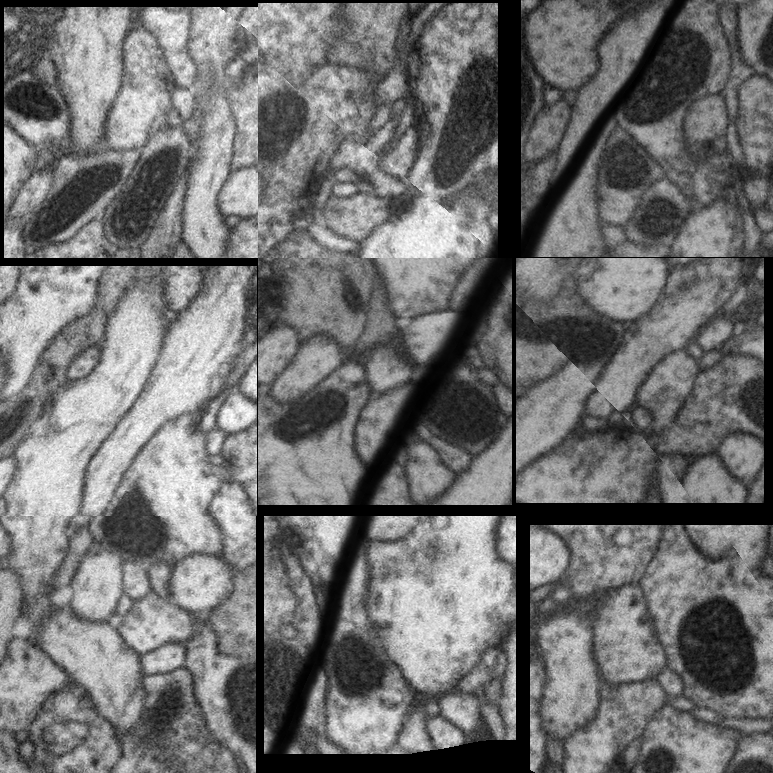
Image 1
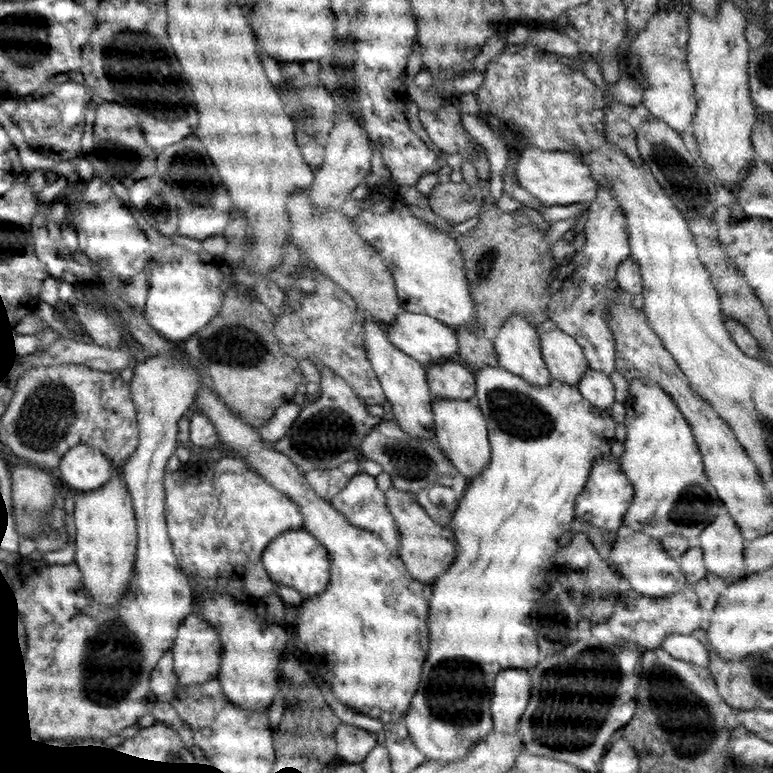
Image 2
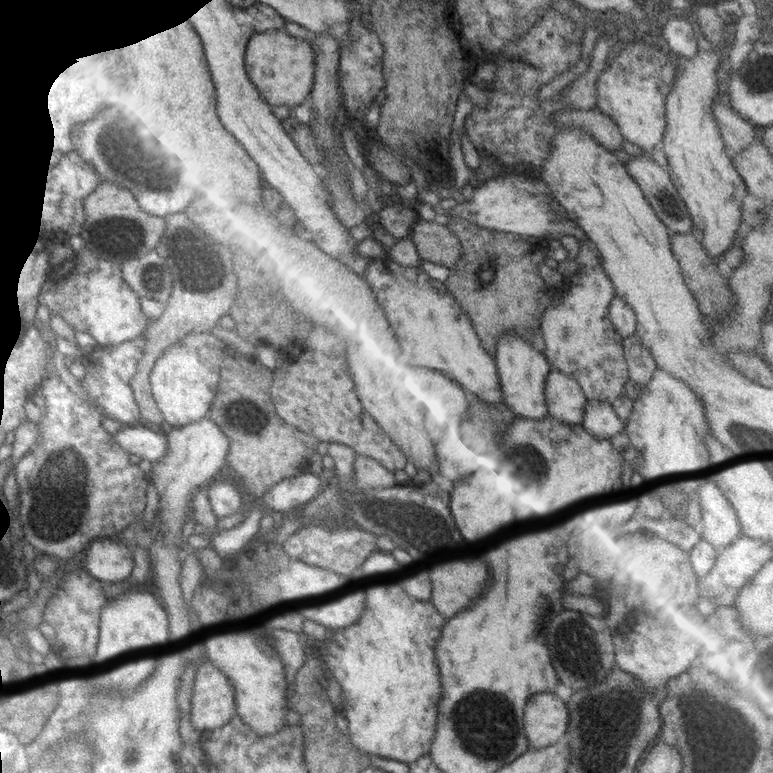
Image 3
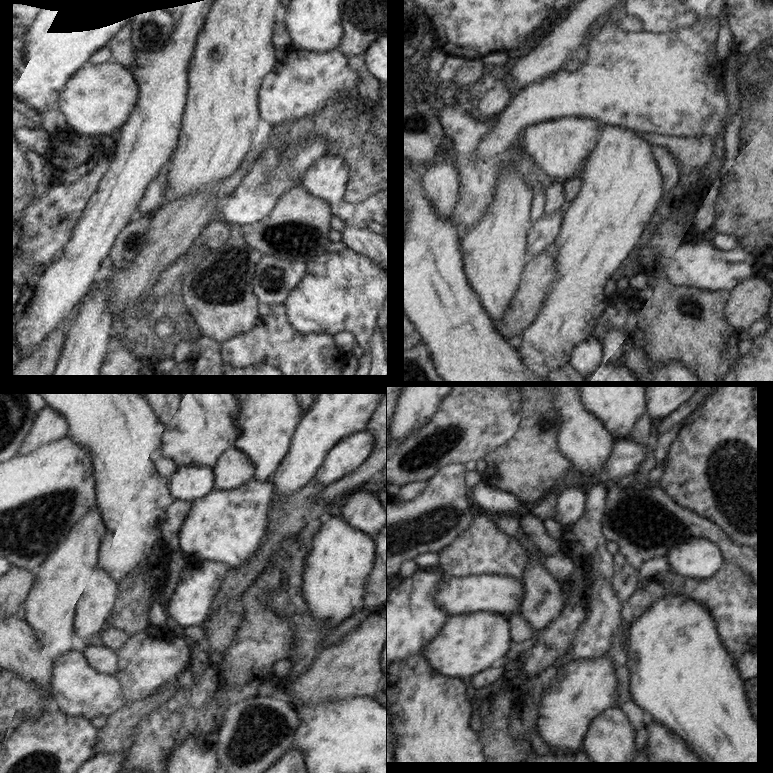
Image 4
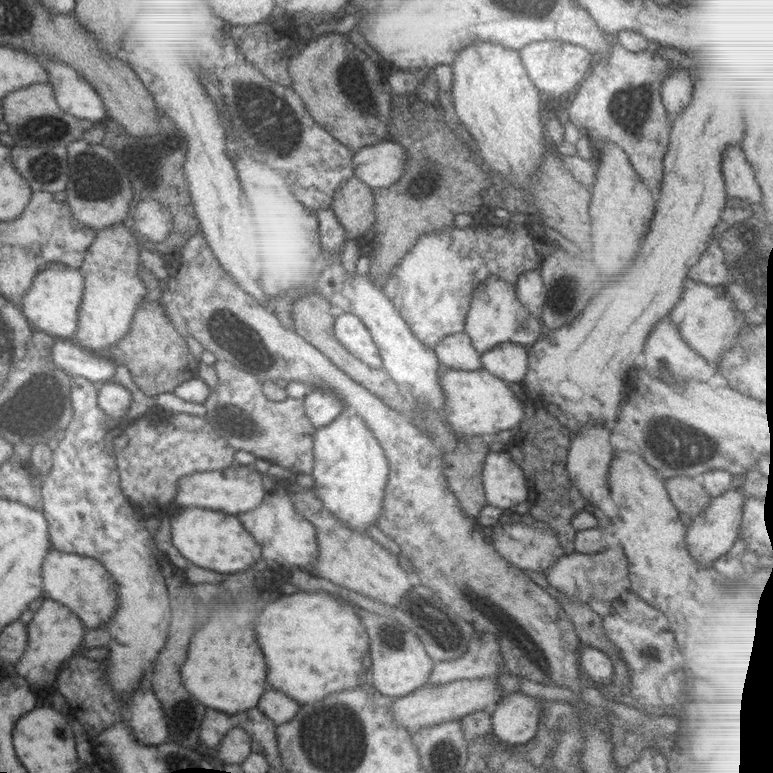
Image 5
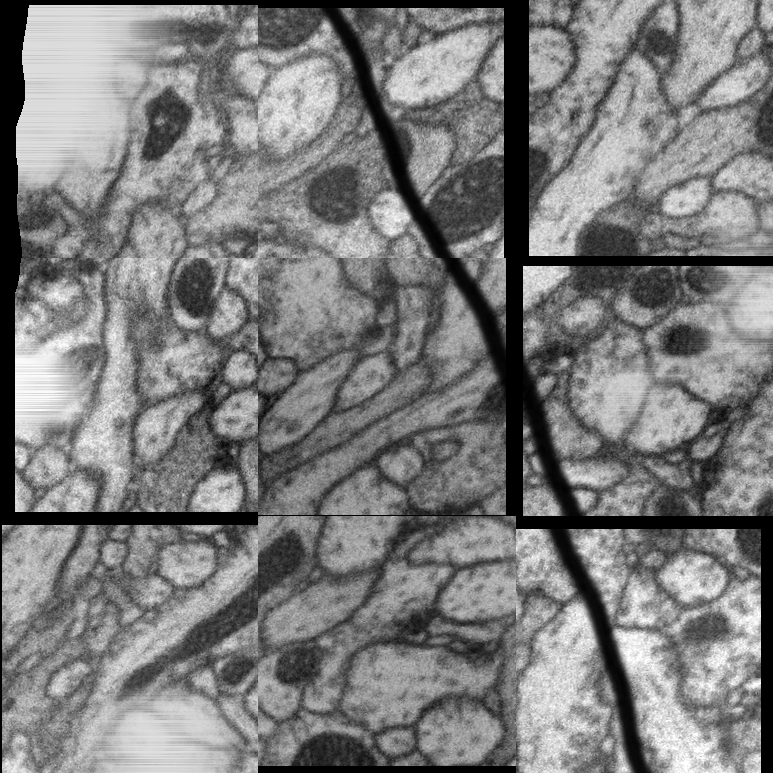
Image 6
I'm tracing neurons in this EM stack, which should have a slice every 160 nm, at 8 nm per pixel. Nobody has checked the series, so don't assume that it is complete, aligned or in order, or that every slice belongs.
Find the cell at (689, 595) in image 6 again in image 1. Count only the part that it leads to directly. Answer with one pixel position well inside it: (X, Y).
(742, 455)

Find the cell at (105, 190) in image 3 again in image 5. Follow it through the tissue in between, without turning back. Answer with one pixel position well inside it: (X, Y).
(35, 120)

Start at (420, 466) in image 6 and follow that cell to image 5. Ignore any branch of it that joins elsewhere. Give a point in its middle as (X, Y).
(322, 407)

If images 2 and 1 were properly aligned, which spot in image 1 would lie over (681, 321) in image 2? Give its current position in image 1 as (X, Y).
(137, 346)

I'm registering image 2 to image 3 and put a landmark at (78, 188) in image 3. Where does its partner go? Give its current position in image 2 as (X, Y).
(93, 109)

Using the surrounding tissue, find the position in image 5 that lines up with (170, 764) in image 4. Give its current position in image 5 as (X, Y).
(513, 646)

